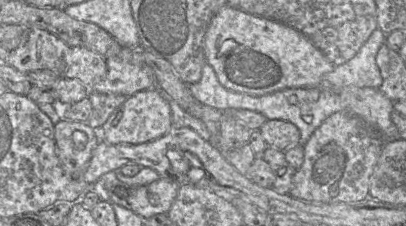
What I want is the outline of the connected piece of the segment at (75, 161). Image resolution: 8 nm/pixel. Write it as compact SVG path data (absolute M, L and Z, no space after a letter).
M65 119L54 125L54 139L61 166L73 179L85 172L93 150L101 140L99 130L86 122Z

